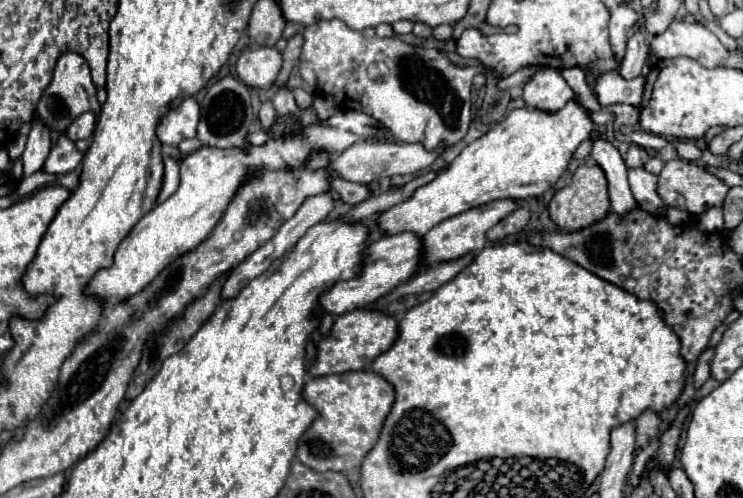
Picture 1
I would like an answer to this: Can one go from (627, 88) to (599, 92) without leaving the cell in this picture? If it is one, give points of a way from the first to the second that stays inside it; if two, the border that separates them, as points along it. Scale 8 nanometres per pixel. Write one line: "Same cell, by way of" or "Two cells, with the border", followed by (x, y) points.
Same cell, by way of (615, 93)

